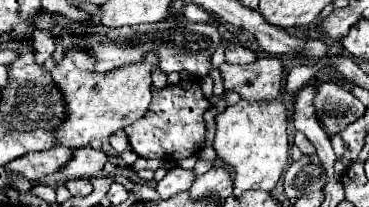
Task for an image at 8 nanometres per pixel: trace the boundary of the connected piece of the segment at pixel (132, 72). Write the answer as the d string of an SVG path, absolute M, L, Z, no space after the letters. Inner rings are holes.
M76 52L76 56L64 56L64 60L52 70L52 80L62 92L66 102L66 120L56 128L56 144L66 148L82 148L92 140L108 138L112 132L130 126L142 118L150 106L152 70L158 66L156 54L148 54L140 64L128 64L108 74L88 72L88 56Z

